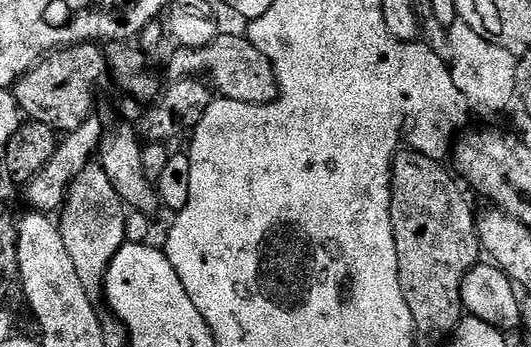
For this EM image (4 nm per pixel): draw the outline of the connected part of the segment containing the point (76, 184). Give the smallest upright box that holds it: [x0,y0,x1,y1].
[58,162,128,304]

